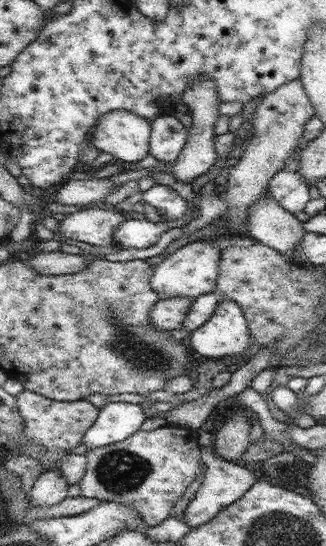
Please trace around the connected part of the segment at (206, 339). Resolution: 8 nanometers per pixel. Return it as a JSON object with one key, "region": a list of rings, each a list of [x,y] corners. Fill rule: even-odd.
{"region":[[[221,299],[209,321],[191,333],[189,345],[201,355],[201,361],[243,355],[251,345],[251,335],[239,305],[231,299]]]}

